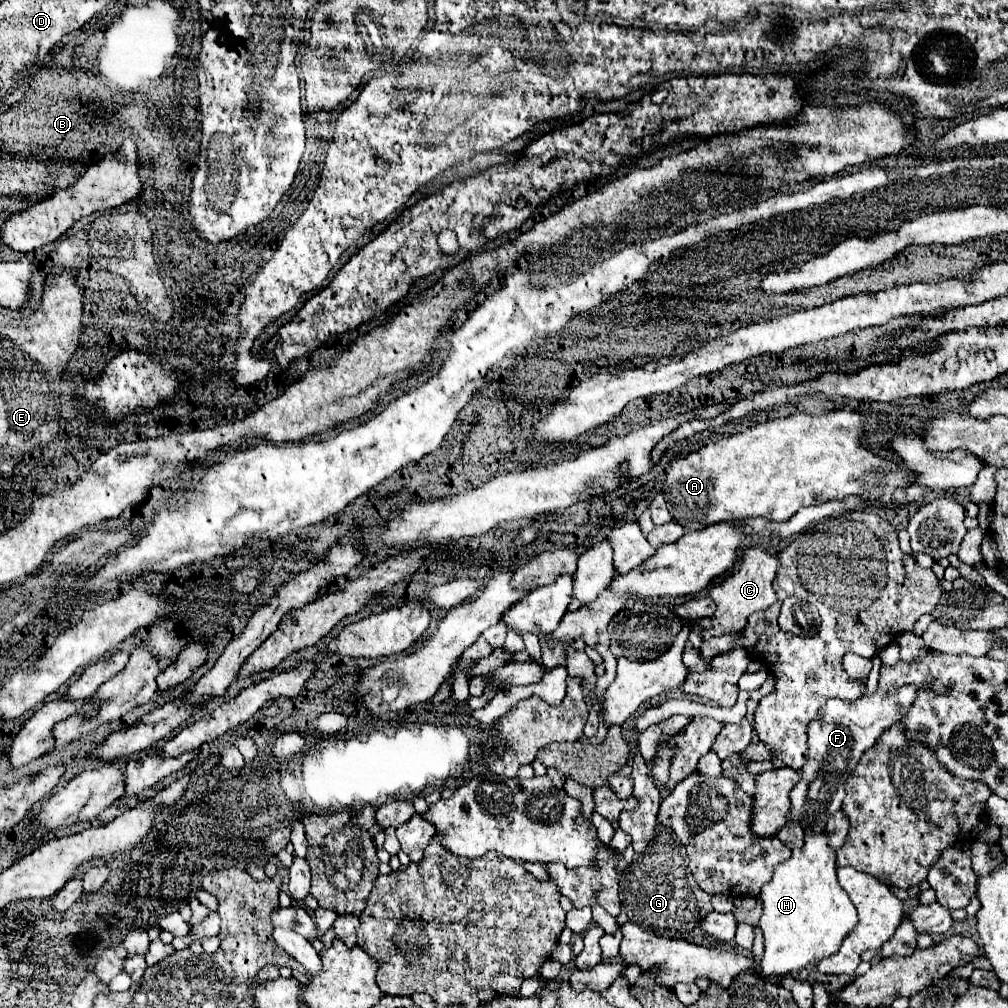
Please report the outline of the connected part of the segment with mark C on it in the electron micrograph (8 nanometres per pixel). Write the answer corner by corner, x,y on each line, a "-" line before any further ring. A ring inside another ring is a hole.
748,548
744,552
742,566
738,568
738,572
734,572
730,578
720,582
718,586
710,588
708,594
716,602
716,612
712,616
712,628
702,630
702,638
710,640
714,636
742,632
750,614
768,610
776,602
776,592
772,588
772,580
776,578
778,566
780,566
780,562
774,552
768,552
762,548

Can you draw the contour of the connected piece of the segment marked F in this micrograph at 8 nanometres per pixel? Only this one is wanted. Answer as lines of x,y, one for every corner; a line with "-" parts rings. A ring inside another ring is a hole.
910,684
900,688
894,696
876,690
874,694
862,696
856,702
828,700
822,706
822,720
812,722
808,728
810,750
806,764
800,768
800,780
790,794
790,822
798,822
802,830
812,830
816,834
824,832
828,818
842,806
846,778
852,774
862,754
878,740
878,736
908,712
916,700
916,692
916,684
-
814,782
820,784
818,794
810,794
810,786

